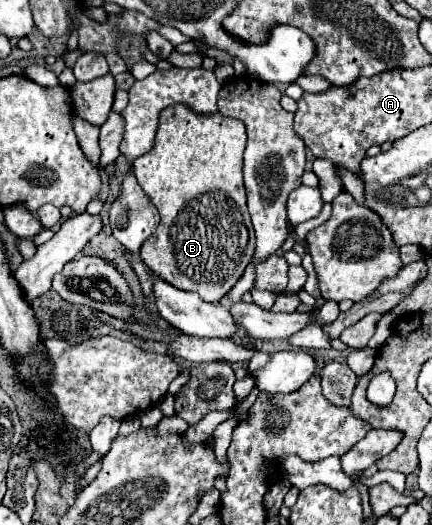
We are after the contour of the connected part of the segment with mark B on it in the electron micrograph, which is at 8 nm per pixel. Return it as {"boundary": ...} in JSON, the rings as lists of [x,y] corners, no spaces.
{"boundary":[[[177,104],[163,110],[153,150],[133,162],[139,186],[161,216],[157,230],[141,244],[141,260],[161,280],[179,290],[197,292],[205,302],[219,302],[239,280],[243,266],[251,262],[251,254],[255,252],[255,230],[251,230],[251,218],[247,214],[241,166],[245,142],[247,134],[243,122],[223,114],[213,114],[213,118],[195,116],[191,110]]]}

